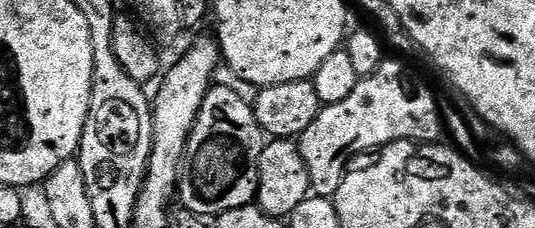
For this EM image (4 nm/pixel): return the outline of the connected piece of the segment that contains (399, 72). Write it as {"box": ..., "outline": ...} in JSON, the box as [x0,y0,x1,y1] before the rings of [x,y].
{"box":[299,58,443,196],"outline":[[[387,58],[375,74],[358,79],[355,90],[343,102],[324,105],[299,138],[312,195],[336,196],[352,156],[372,148],[380,150],[397,140],[437,142],[442,139],[441,128],[443,132],[443,112],[437,109],[436,98],[423,85],[416,84],[399,61]]]}

